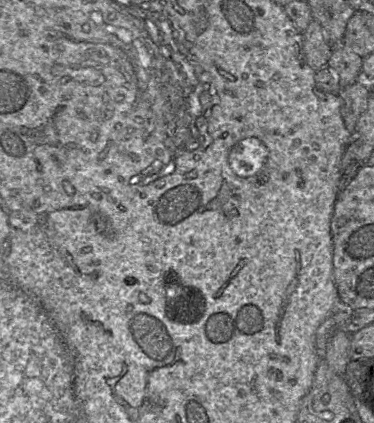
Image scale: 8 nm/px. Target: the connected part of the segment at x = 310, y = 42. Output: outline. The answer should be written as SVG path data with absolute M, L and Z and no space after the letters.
M313 19L303 33L303 50L308 65L316 72L327 67L332 48L323 28Z

